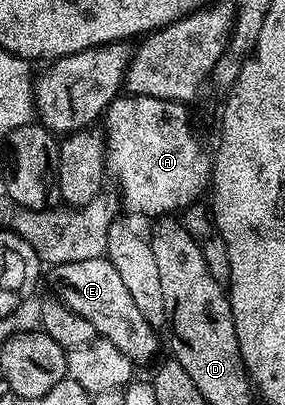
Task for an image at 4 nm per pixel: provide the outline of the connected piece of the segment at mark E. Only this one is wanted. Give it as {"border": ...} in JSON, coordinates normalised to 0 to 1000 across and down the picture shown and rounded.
{"border":[[[372,630],[340,640],[284,640],[284,649],[200,654],[175,672],[189,731],[284,778],[284,788],[312,788],[337,825],[358,840],[396,847],[396,857],[411,857],[411,867],[435,872],[463,896],[516,891],[554,867],[561,825],[495,778],[435,691]]]}

